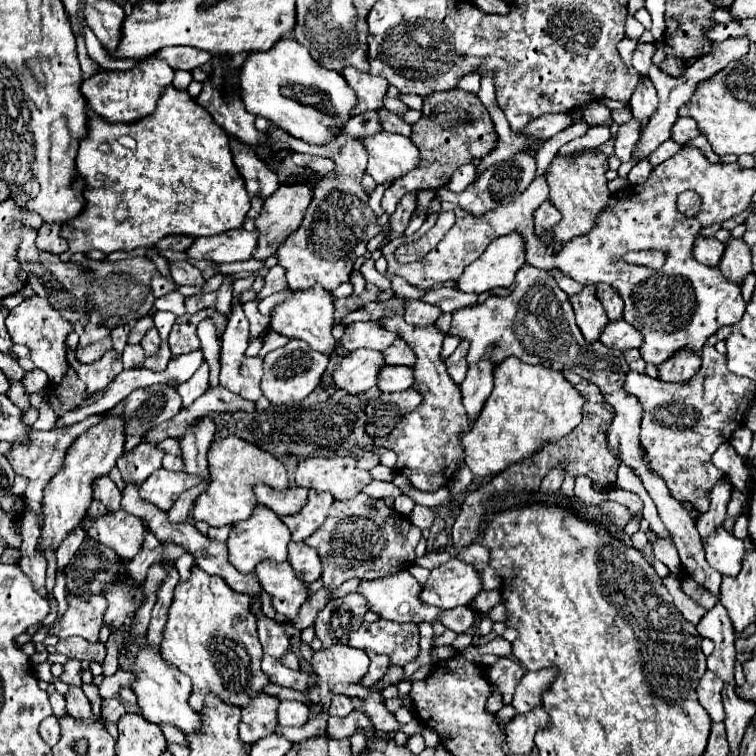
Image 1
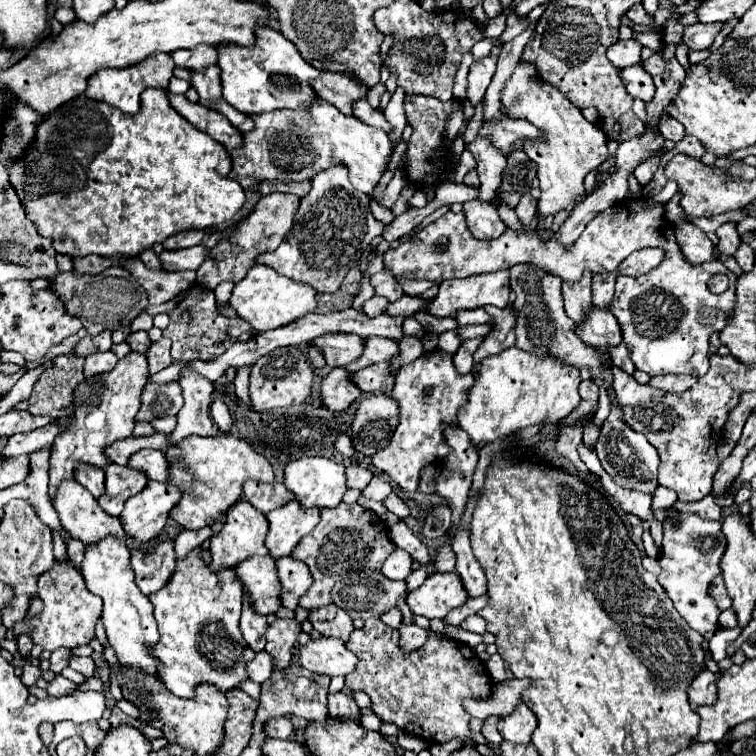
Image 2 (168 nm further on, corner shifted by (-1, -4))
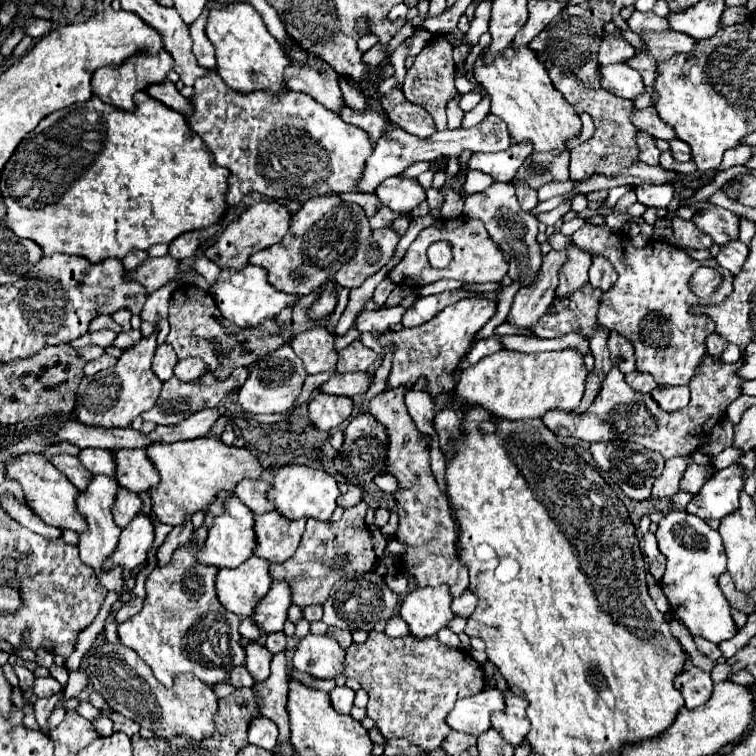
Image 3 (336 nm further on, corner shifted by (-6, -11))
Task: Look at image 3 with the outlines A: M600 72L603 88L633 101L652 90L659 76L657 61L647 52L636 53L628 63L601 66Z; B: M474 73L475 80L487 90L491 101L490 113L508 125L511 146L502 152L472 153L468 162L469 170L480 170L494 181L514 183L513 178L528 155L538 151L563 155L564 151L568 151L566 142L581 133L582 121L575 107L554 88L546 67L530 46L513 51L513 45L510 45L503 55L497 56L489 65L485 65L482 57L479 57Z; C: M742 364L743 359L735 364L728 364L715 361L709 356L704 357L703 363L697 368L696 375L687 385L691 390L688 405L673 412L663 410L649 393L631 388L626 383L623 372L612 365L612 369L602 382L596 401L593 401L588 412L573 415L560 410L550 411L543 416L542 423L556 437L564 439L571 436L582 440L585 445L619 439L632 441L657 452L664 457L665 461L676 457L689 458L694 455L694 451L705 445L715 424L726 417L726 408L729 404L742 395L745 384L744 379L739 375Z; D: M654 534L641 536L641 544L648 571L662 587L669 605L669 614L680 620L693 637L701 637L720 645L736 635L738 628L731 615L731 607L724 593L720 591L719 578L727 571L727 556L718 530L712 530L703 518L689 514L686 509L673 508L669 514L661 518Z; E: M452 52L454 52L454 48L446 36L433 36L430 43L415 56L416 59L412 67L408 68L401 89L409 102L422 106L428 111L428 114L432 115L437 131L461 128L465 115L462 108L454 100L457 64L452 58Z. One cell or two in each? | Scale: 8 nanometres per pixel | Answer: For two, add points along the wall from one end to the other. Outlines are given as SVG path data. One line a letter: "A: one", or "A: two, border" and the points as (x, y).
A: two, border (627, 64), (639, 74), (644, 85), (649, 90)
B: two, border (511, 141), (529, 142), (533, 151)
C: one
D: two, border (655, 534), (657, 548), (664, 556), (664, 570), (658, 582)
E: two, border (453, 99), (445, 107), (447, 128)

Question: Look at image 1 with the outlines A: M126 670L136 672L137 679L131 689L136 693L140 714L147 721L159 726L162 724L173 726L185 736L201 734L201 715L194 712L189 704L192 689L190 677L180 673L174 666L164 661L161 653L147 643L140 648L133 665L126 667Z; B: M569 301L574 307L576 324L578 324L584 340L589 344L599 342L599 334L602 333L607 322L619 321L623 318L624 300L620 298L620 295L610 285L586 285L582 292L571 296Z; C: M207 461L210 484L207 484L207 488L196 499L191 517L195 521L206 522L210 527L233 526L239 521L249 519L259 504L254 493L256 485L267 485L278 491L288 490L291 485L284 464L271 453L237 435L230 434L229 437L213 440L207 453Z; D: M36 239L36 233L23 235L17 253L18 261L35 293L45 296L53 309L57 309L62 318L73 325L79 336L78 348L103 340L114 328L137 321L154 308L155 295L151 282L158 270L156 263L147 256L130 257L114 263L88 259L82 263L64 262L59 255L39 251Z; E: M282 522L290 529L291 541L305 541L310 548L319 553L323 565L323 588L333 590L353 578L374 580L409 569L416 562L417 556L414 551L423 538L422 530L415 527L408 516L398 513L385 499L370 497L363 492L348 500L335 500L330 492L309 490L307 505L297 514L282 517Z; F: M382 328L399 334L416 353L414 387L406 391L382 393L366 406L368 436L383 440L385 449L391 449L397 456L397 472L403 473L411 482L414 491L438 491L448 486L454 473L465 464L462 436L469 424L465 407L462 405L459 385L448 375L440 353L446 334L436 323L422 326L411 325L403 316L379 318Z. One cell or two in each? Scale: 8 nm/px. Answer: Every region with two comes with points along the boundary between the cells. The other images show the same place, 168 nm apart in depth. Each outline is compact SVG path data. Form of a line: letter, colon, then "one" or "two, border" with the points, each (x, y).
A: one
B: two, border (595, 284), (594, 295), (601, 303), (609, 321)
C: one
D: one
E: two, border (334, 499), (329, 506), (325, 519), (304, 540)
F: two, border (413, 388), (421, 394), (421, 403), (414, 410), (408, 412), (383, 440)

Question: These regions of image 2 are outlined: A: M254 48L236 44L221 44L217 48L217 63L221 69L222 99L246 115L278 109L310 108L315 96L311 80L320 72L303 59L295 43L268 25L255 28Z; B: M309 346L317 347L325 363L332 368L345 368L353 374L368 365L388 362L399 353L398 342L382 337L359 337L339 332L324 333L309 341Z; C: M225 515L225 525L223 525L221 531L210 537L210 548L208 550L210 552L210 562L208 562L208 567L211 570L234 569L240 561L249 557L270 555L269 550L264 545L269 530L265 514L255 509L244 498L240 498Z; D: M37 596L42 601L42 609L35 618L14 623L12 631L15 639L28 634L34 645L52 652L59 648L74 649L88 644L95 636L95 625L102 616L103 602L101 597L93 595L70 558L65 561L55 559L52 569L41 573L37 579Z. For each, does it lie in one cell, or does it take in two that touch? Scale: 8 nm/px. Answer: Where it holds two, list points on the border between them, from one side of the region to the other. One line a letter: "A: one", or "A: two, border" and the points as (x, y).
A: one
B: two, border (363, 338), (361, 354), (345, 367)
C: one
D: one

